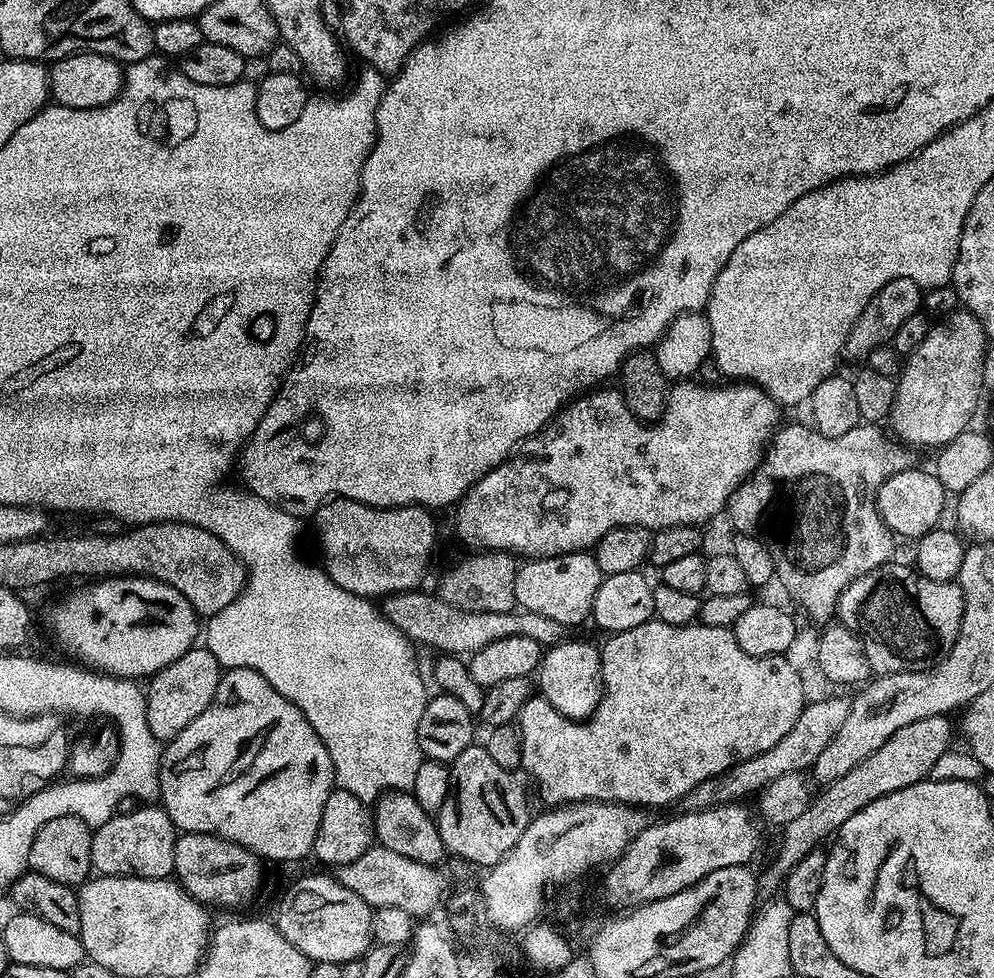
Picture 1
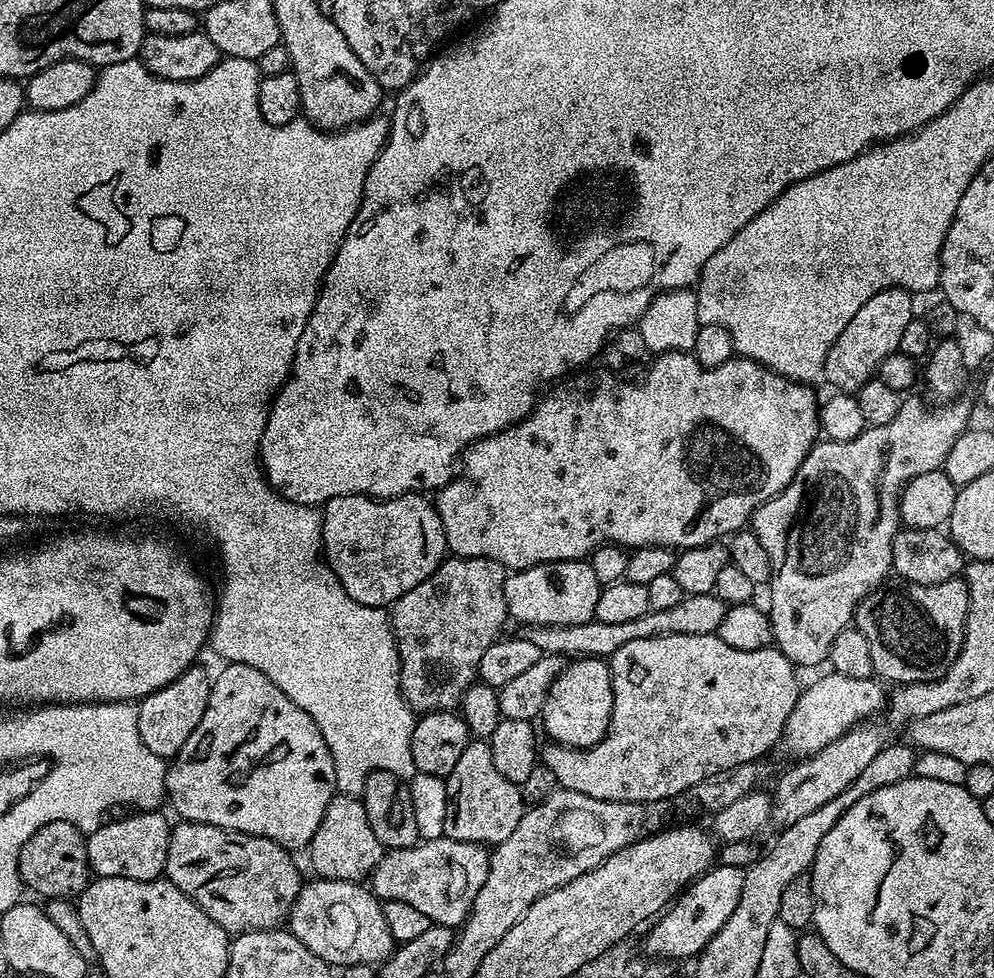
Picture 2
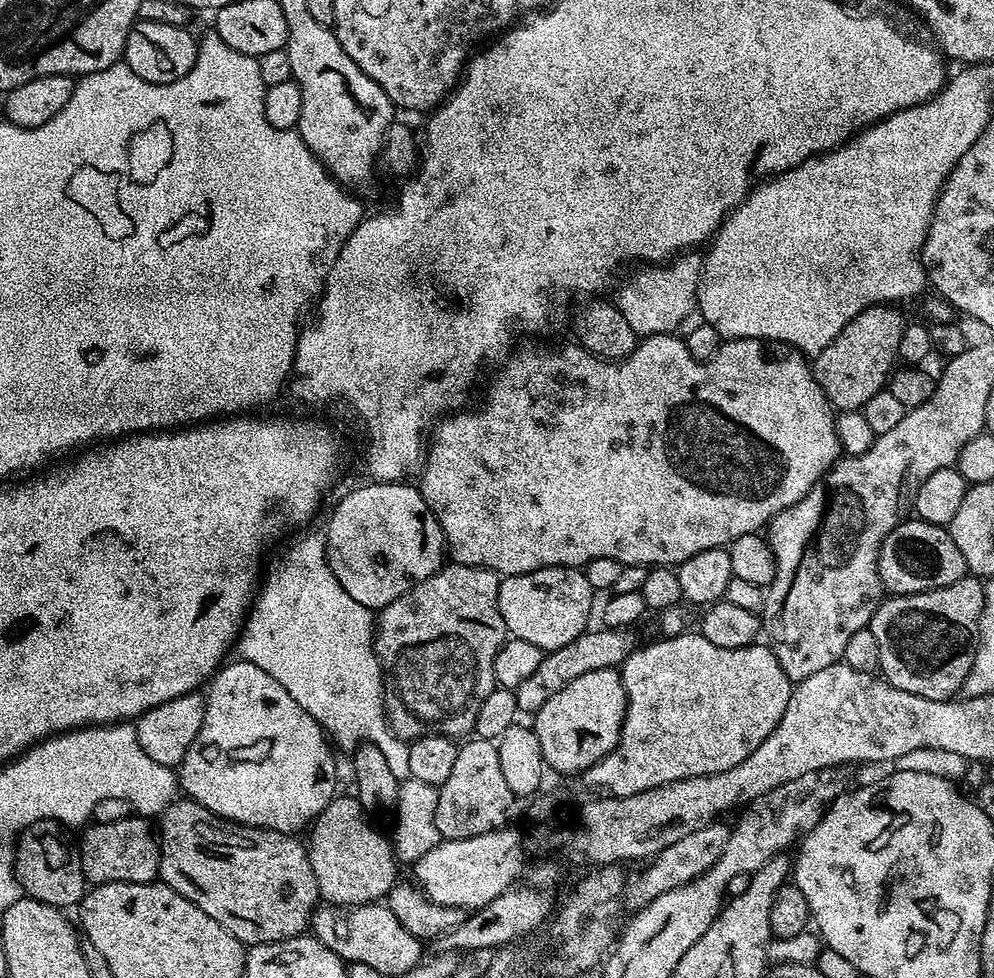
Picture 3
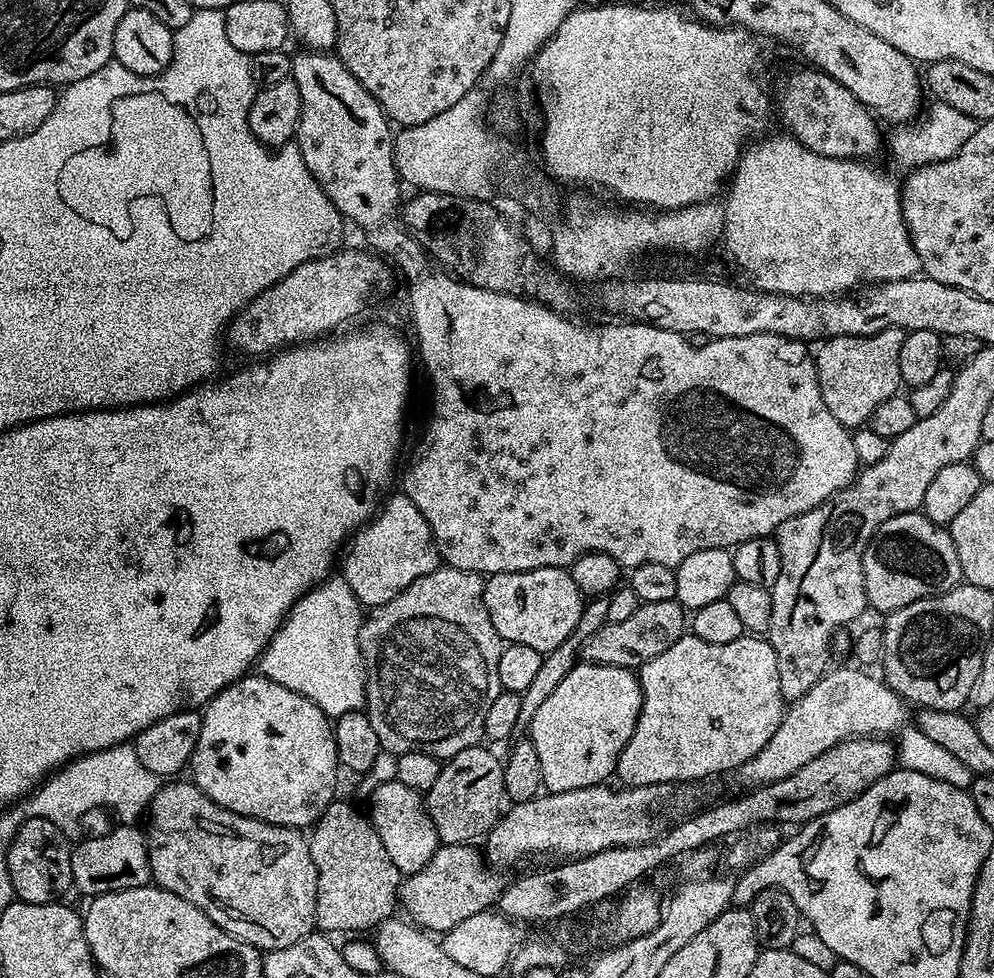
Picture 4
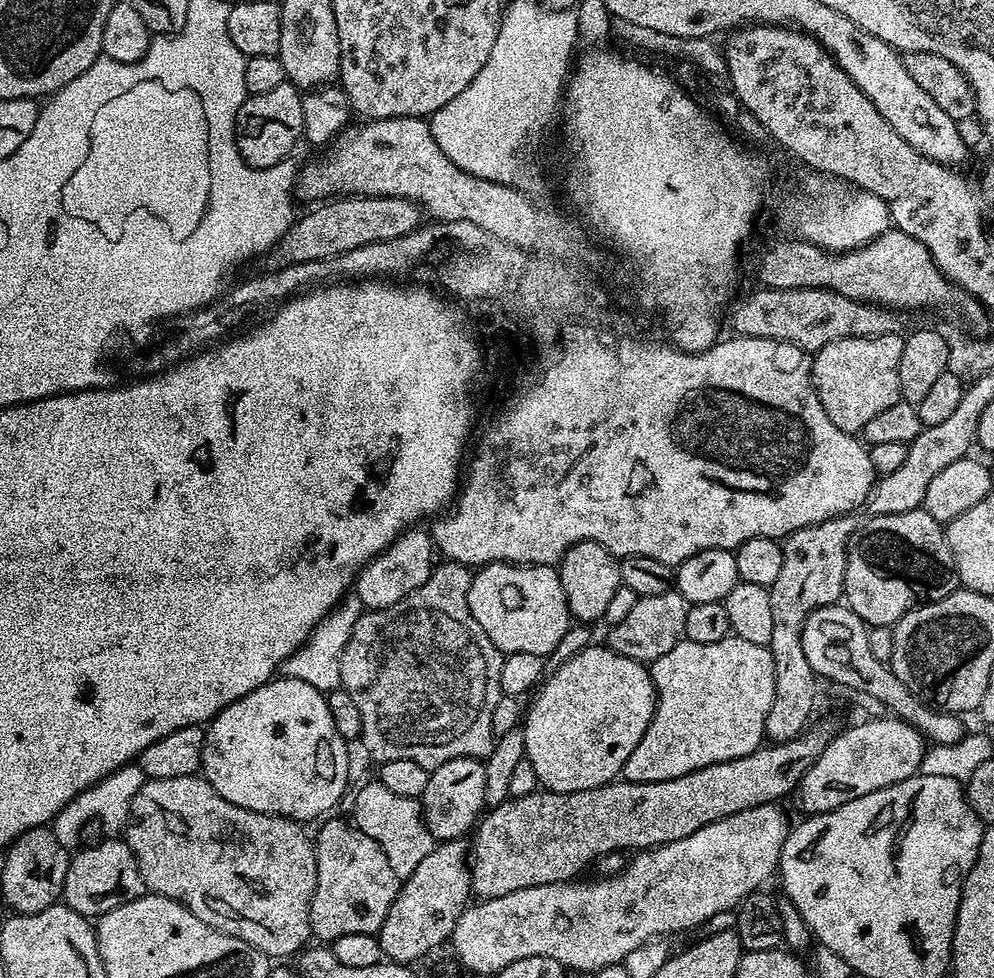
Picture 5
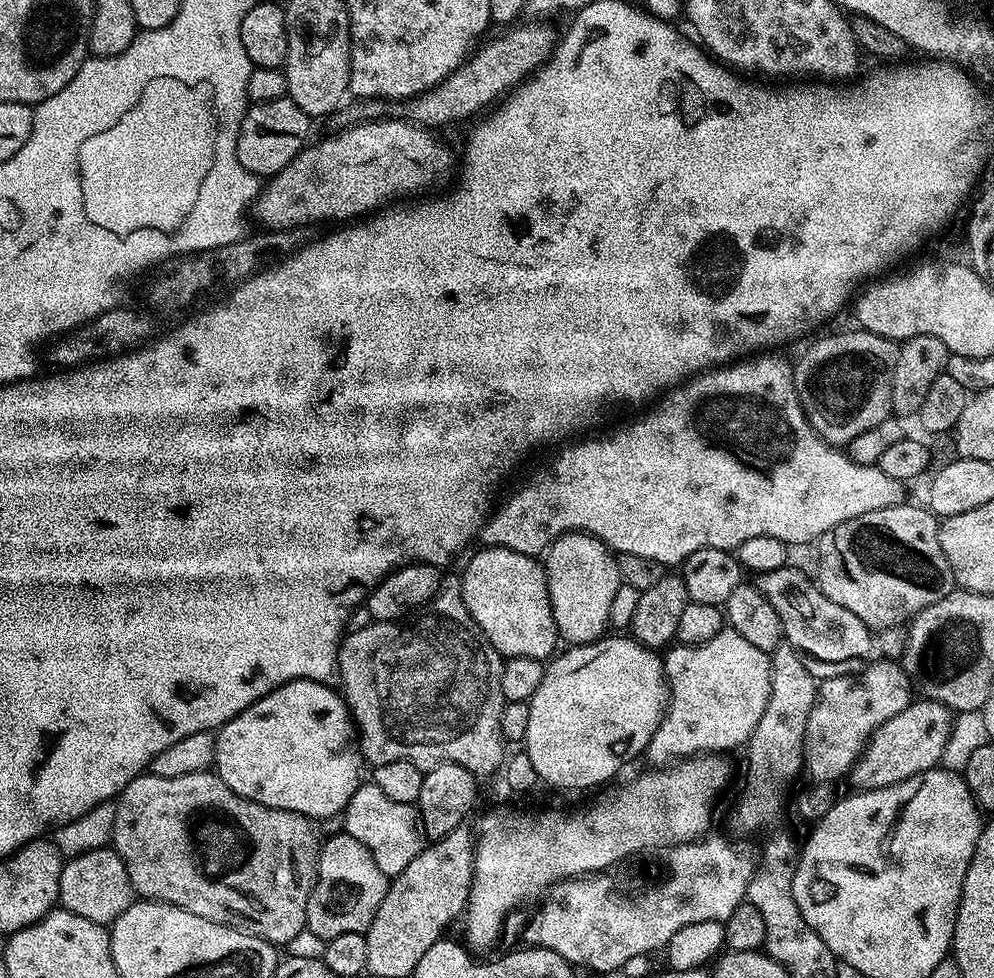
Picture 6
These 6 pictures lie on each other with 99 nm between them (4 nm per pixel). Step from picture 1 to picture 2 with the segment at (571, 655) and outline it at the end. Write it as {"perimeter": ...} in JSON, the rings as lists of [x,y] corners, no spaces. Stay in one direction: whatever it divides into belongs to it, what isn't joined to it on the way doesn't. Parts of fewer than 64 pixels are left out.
{"perimeter":[[[595,656],[573,659],[561,670],[546,694],[542,721],[548,731],[547,739],[568,748],[594,746],[608,733],[613,710],[614,690],[609,661]]]}

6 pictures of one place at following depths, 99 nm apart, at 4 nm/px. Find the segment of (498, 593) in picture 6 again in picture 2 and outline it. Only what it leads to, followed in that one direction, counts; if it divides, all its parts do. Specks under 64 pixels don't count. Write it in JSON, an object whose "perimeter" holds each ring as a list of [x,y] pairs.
{"perimeter":[[[587,559],[582,560],[554,560],[551,564],[535,564],[529,568],[522,568],[513,571],[504,577],[504,597],[508,607],[508,615],[513,621],[517,620],[517,625],[537,624],[538,626],[578,626],[582,622],[590,622],[596,619],[596,607],[602,585],[598,582],[598,574],[594,574],[591,563]]]}

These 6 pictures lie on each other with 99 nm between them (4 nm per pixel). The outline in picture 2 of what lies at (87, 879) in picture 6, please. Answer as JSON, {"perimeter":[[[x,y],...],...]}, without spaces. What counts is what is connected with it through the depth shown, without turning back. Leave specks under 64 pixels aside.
{"perimeter":[[[140,810],[132,814],[136,816],[124,816],[121,820],[109,819],[93,832],[87,833],[89,869],[96,876],[134,878],[138,882],[161,879],[166,866],[170,831],[170,823],[162,813],[160,810]]]}

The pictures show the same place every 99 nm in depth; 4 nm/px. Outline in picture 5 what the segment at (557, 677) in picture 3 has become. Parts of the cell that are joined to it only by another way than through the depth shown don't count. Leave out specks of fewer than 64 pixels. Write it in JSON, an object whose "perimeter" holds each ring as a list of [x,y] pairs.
{"perimeter":[[[675,590],[666,594],[641,596],[634,602],[630,614],[626,614],[626,618],[622,618],[622,622],[611,625],[607,629],[607,647],[614,649],[615,652],[626,658],[634,658],[641,662],[651,662],[662,658],[662,654],[674,650],[674,646],[684,639],[686,614],[689,607],[688,600],[682,598],[682,594]]]}

